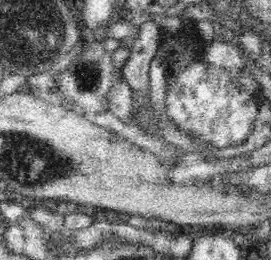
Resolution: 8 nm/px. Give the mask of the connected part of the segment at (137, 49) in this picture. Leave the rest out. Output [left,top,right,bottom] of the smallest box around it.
[124,16,160,90]

